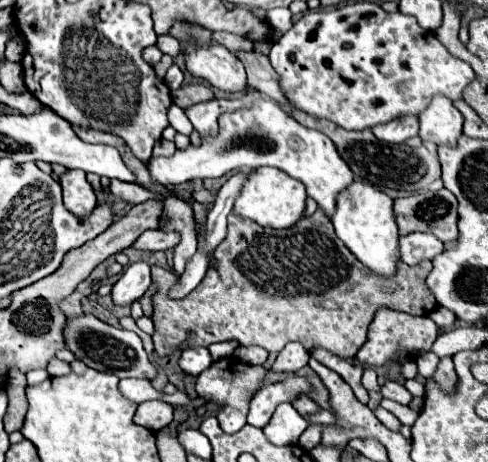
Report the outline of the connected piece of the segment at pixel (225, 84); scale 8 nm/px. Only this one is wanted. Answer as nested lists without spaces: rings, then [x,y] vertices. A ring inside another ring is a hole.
[[[188,39],[182,47],[184,63],[190,75],[208,81],[212,87],[222,91],[244,91],[246,89],[246,71],[244,65],[220,43],[198,45]]]

